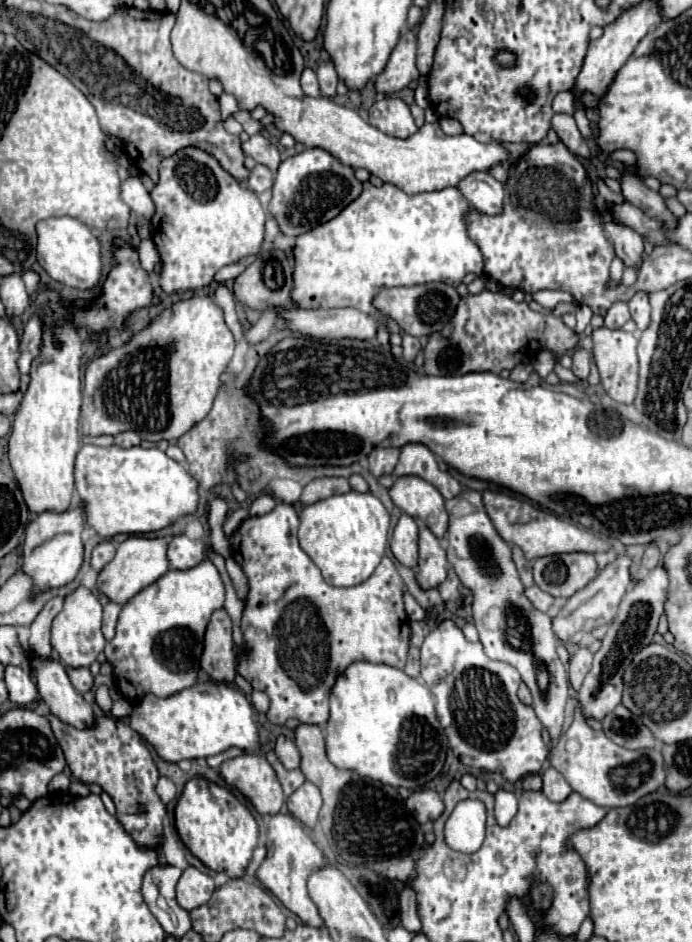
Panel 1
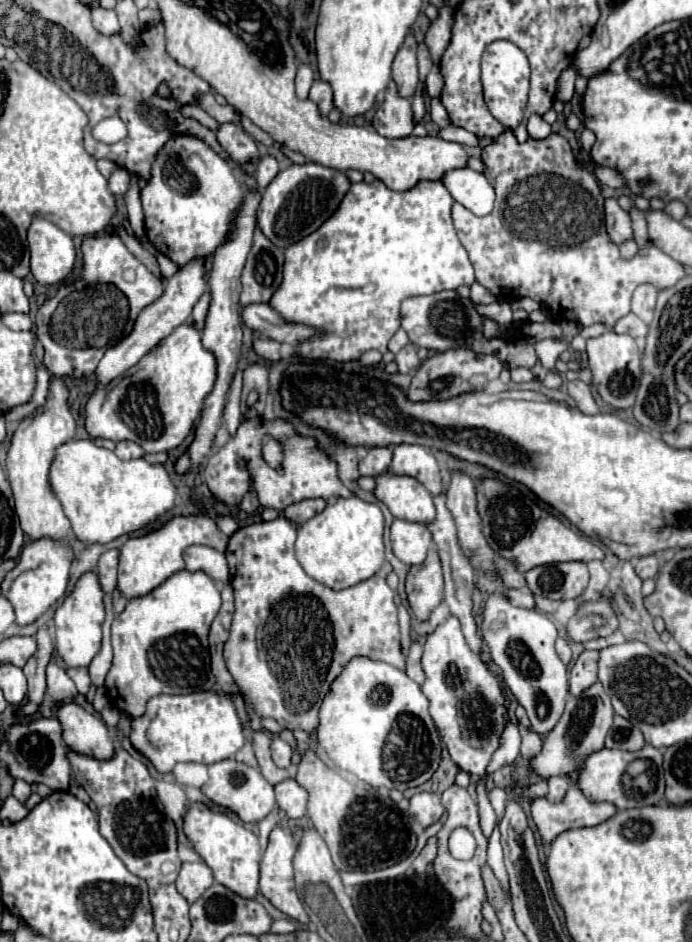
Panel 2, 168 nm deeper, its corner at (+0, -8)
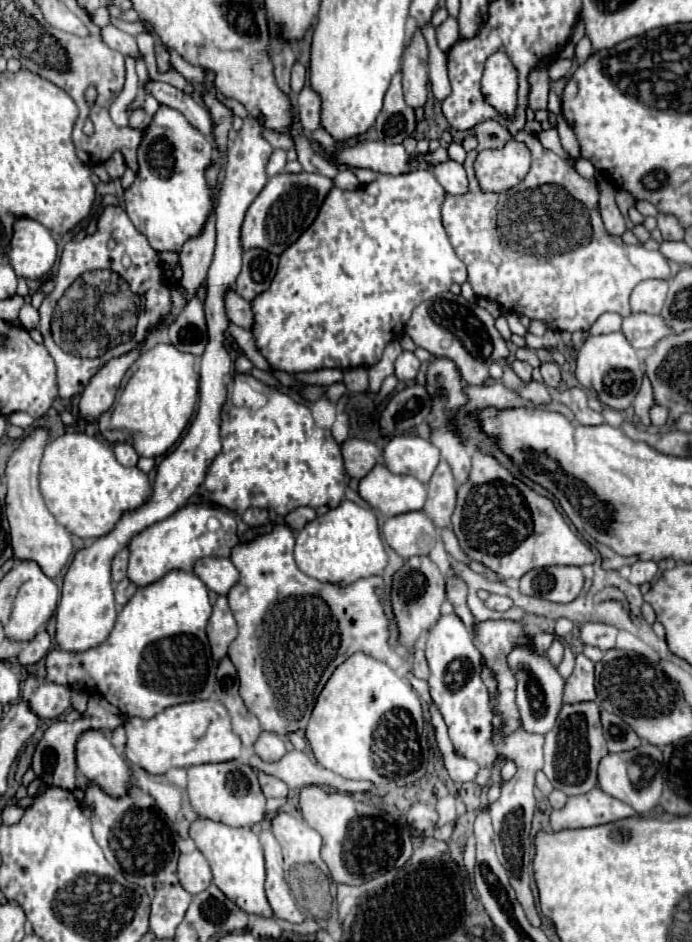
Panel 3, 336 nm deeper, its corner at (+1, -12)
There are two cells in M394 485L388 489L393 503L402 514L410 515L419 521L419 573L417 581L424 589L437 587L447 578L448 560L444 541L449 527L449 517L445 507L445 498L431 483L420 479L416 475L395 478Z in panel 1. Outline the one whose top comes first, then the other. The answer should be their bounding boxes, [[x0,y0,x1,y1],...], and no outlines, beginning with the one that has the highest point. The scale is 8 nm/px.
[[388,475,449,541],[417,523,448,589]]

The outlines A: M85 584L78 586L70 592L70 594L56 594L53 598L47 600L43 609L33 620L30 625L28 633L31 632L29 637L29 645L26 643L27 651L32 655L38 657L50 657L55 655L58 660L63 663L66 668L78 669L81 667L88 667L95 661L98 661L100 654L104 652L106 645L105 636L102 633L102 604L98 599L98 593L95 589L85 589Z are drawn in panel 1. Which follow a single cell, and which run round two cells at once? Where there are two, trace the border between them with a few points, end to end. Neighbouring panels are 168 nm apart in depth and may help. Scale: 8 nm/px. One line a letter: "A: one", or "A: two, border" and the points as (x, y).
A: two, border (64, 595), (62, 607), (52, 619), (50, 628), (50, 644), (54, 654)

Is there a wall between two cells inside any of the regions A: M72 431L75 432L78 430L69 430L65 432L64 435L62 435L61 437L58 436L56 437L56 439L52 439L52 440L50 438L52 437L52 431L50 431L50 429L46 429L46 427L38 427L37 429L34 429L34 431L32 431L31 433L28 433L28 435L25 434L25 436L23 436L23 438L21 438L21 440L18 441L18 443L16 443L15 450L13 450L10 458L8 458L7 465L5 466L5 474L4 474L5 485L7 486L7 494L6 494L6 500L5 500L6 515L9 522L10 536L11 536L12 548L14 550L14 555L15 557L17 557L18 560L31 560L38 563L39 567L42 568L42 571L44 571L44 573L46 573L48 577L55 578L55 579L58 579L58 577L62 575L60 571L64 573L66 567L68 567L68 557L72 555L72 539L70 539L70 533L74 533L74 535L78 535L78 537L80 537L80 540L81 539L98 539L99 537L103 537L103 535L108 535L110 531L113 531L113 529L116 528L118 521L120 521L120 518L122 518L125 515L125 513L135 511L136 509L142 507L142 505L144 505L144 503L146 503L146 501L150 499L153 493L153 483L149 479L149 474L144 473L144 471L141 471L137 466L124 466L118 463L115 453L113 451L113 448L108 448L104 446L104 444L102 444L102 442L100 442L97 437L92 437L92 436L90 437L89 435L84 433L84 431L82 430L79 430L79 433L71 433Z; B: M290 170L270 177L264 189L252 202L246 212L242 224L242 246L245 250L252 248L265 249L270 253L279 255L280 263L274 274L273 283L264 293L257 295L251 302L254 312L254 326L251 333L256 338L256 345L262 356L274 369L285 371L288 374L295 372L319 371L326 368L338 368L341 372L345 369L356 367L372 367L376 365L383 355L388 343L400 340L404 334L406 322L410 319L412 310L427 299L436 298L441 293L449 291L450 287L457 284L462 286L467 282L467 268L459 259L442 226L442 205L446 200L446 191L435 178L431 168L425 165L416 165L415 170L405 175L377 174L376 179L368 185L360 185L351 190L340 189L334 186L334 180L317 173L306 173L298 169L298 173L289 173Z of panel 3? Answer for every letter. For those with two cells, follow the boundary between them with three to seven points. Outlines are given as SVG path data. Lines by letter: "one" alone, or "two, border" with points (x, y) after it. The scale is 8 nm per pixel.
A: two, border (51, 440), (43, 449), (38, 465), (39, 491), (49, 512), (70, 532)
B: two, border (334, 187), (327, 193), (315, 219), (280, 255)

